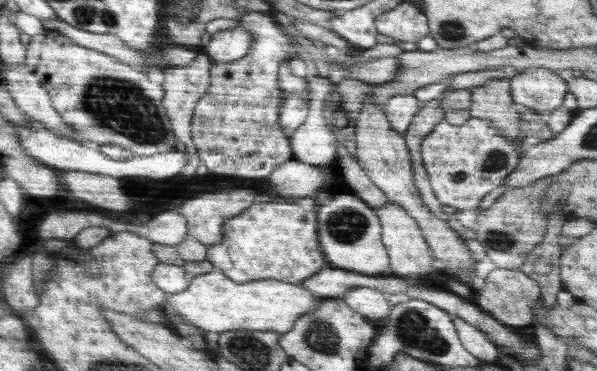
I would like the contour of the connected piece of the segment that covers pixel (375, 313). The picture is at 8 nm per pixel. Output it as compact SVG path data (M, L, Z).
M352 287L340 299L345 301L348 308L376 322L390 315L388 294L370 287Z

